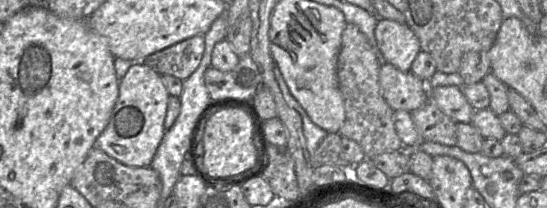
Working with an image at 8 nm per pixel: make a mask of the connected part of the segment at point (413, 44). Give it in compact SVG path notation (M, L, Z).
M379 19L374 34L386 62L400 71L409 72L421 51L419 40L413 31L405 23Z

